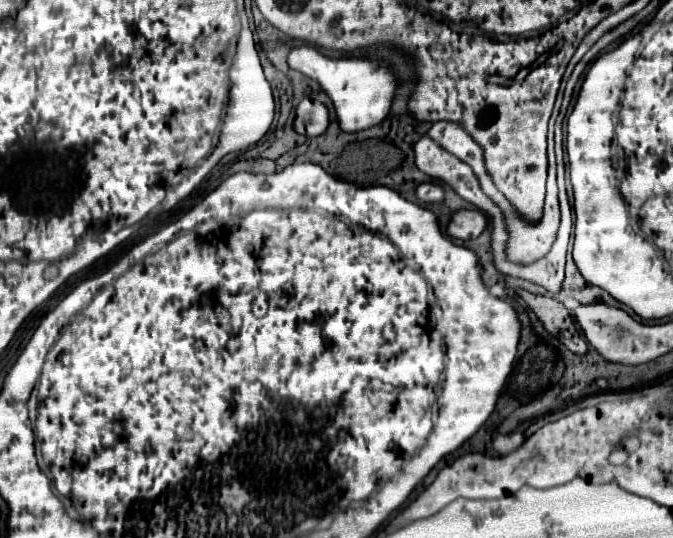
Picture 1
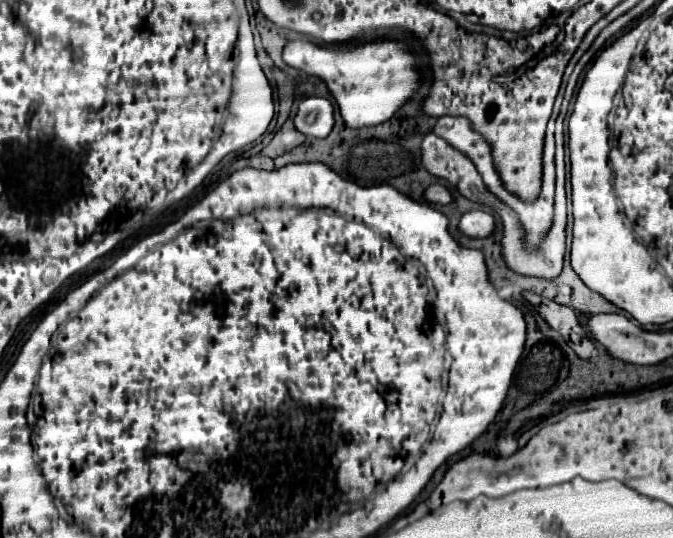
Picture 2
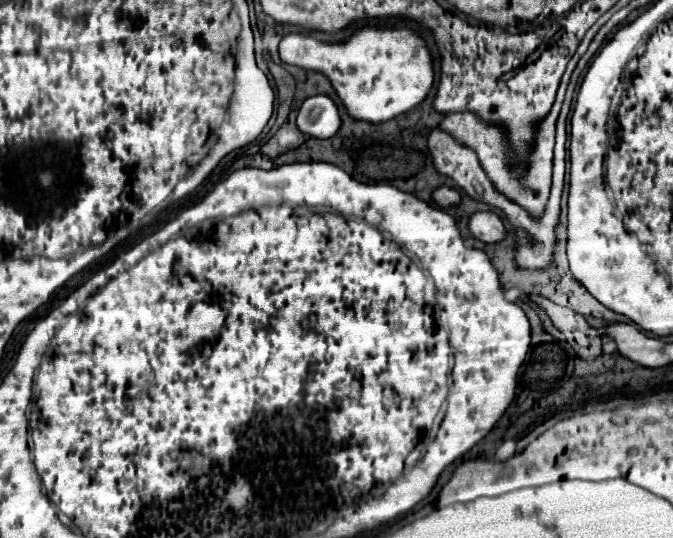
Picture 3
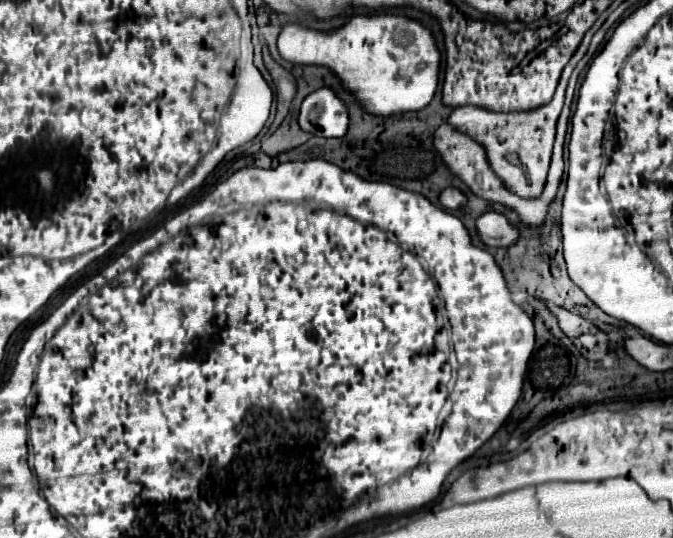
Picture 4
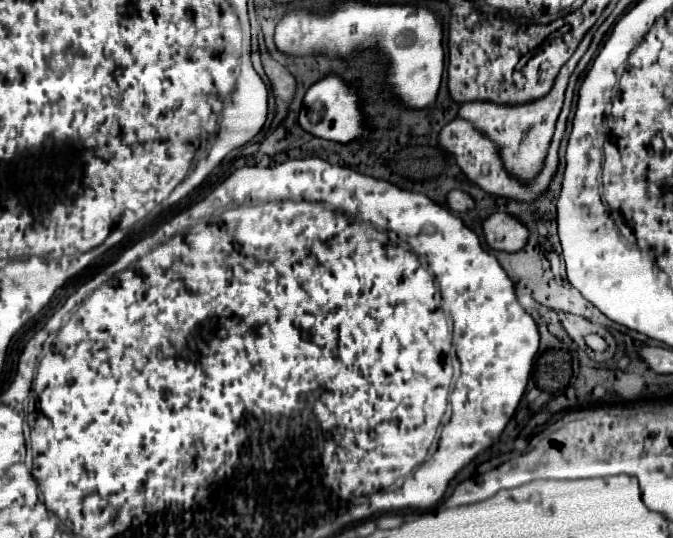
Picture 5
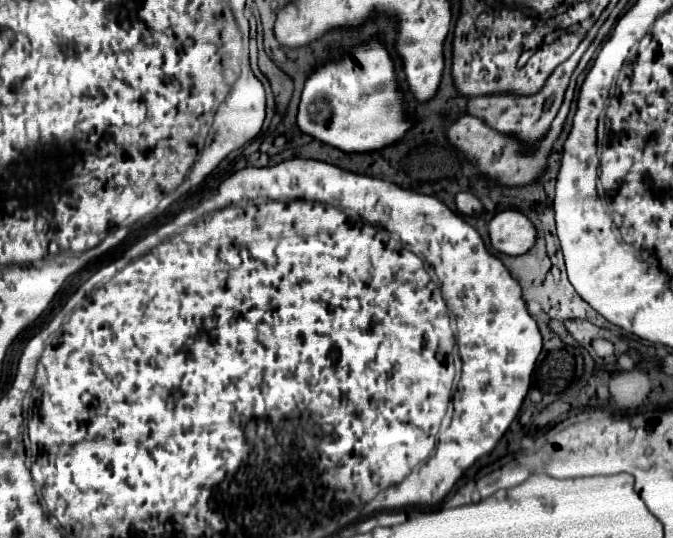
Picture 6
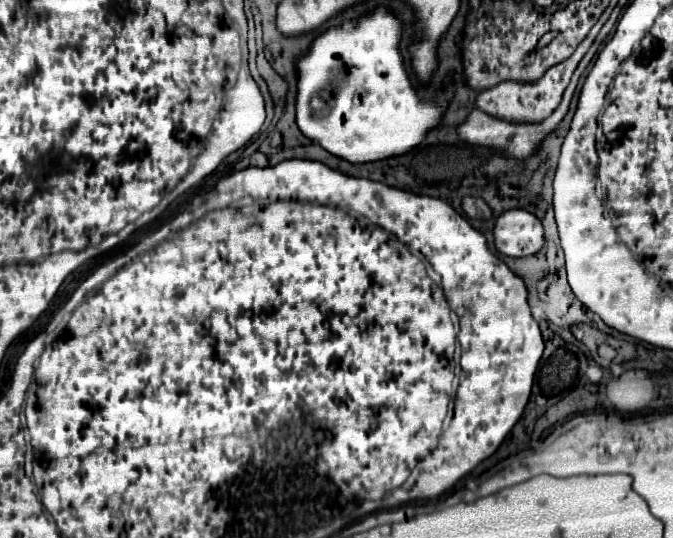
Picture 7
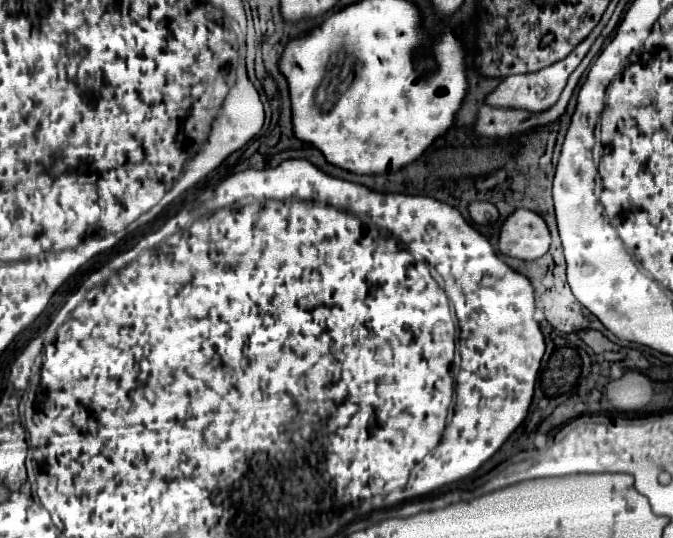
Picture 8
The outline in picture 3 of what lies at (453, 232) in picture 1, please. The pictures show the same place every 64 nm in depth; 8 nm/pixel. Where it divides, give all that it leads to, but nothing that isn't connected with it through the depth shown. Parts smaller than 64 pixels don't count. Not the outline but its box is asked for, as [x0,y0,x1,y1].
[468,212,504,244]

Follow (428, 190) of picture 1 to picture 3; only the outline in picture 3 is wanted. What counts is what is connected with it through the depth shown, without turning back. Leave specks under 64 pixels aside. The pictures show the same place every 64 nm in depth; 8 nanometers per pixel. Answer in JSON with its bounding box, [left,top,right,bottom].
[432,186,460,208]

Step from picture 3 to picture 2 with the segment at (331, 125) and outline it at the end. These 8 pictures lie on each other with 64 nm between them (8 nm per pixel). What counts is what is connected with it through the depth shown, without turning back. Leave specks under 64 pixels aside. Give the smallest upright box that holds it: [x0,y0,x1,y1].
[294,98,334,138]

